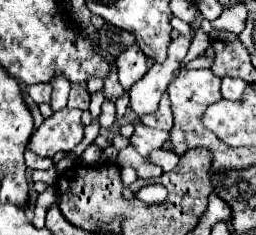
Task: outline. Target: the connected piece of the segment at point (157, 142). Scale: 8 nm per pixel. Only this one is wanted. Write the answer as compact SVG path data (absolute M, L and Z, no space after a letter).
M135 125L135 133L131 137L131 145L143 155L149 157L151 151L161 149L165 145L165 141L169 141L169 131L159 131L159 129L151 129L145 125Z

